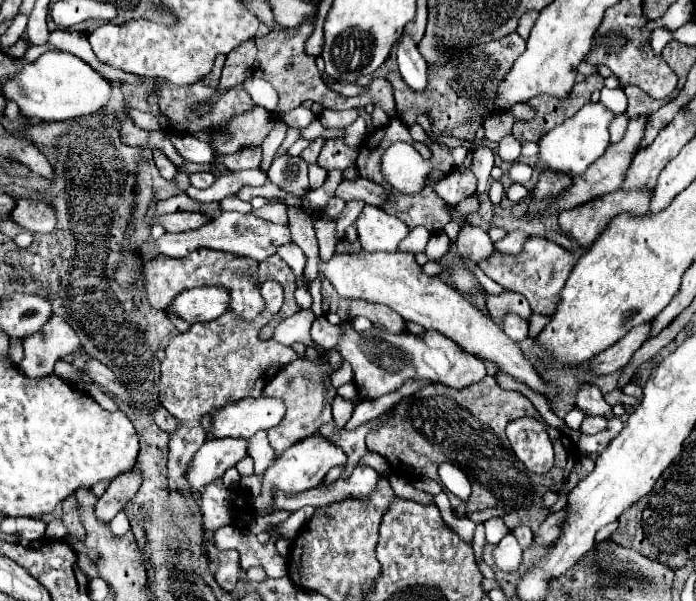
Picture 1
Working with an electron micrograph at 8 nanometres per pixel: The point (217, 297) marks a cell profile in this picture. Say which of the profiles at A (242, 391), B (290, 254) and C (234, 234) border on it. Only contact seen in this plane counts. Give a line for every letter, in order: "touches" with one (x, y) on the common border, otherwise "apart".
A: touches (211, 319)
B: apart
C: apart

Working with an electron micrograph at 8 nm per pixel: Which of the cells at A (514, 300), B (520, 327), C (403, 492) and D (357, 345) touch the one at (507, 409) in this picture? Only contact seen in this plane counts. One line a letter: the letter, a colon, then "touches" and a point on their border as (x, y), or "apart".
A: apart
B: apart
C: touches (401, 475)
D: touches (459, 388)

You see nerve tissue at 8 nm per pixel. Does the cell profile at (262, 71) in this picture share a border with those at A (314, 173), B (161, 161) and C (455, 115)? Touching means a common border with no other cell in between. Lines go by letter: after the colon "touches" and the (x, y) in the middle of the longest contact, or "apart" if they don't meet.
A: apart
B: apart
C: touches (392, 95)

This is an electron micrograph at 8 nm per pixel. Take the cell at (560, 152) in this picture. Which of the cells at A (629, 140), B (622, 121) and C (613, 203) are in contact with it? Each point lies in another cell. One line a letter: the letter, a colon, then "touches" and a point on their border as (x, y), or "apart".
A: touches (590, 164)
B: touches (608, 129)
C: apart

